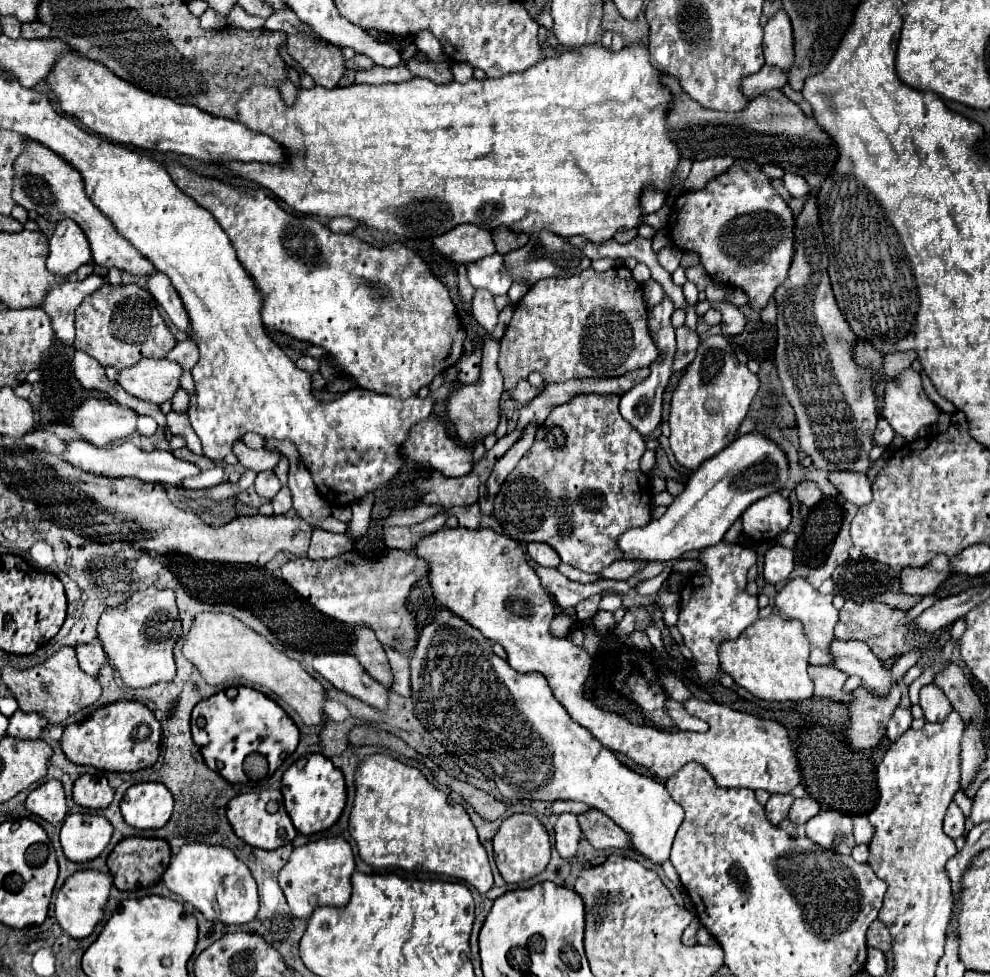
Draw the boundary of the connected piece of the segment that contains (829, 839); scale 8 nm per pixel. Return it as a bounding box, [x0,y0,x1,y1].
[805,810,855,854]

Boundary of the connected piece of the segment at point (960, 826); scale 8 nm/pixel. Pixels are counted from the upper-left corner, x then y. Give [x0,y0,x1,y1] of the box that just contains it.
[945,804,965,840]

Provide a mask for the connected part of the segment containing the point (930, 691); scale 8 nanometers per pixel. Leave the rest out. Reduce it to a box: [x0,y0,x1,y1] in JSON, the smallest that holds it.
[919,684,953,722]

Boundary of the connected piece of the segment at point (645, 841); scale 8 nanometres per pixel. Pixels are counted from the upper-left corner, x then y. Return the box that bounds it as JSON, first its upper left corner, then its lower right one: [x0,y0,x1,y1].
[411,608,683,864]

